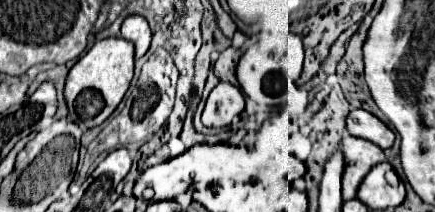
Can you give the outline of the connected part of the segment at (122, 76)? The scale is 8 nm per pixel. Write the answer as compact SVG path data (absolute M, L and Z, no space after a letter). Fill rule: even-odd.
M123 38L97 40L93 44L93 48L85 56L81 56L77 60L77 64L67 74L67 82L65 82L63 92L65 92L67 110L69 110L69 116L73 118L73 122L79 124L81 130L89 130L89 128L103 124L113 114L113 110L119 106L119 102L123 100L131 78L133 78L133 44L125 42ZM85 90L93 90L93 92L101 94L101 98L103 98L103 108L93 118L79 118L75 112L75 100Z

